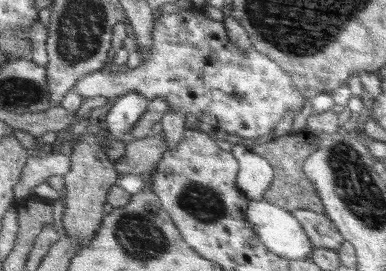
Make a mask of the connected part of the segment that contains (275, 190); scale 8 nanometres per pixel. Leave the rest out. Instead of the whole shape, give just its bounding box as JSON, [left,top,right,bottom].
[252,130,324,214]

